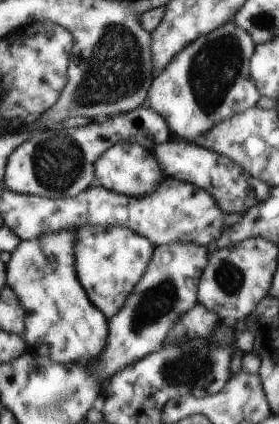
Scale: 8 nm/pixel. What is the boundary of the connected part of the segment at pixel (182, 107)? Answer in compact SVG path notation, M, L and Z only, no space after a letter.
M231 19L187 45L158 72L148 106L166 119L172 136L187 141L197 139L219 122L255 107L261 99L261 92L250 76L250 59L255 49L257 45L250 32Z

